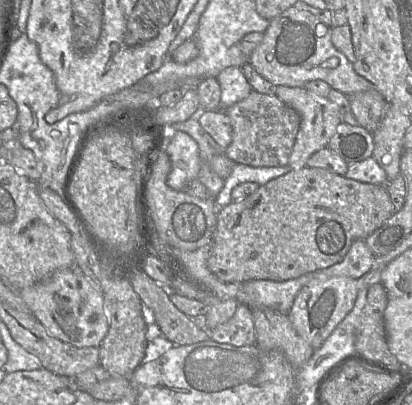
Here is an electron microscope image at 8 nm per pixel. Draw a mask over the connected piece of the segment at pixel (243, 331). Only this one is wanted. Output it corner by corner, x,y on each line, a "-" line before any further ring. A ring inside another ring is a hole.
245,304
237,307
235,314
225,323
209,331
209,338
233,346
256,344
256,333
252,309

